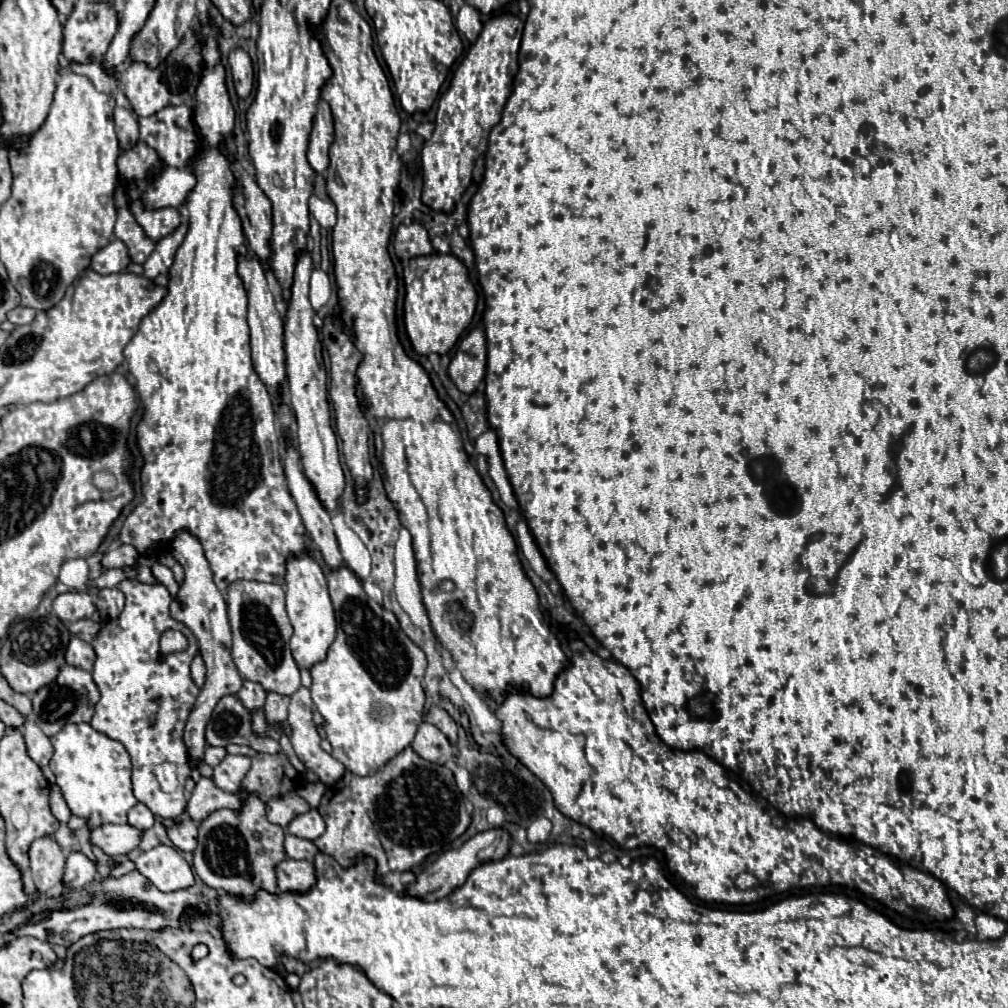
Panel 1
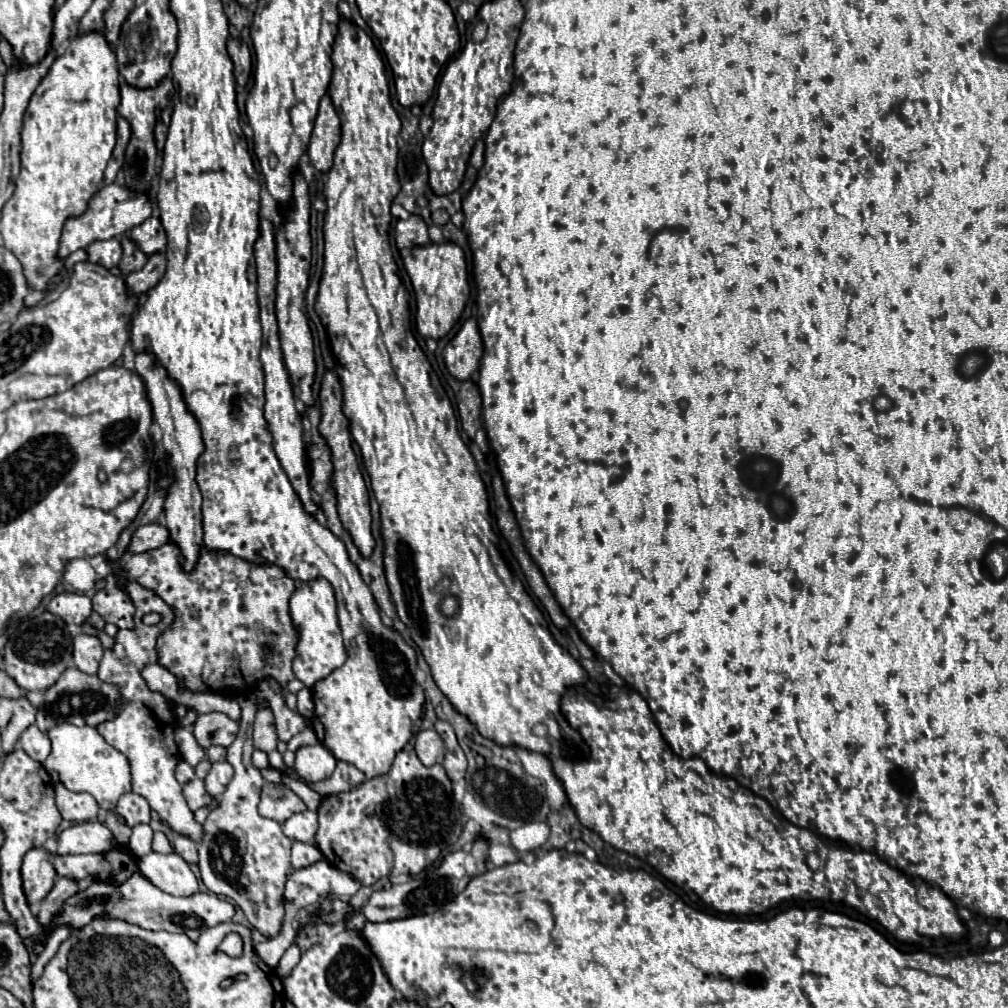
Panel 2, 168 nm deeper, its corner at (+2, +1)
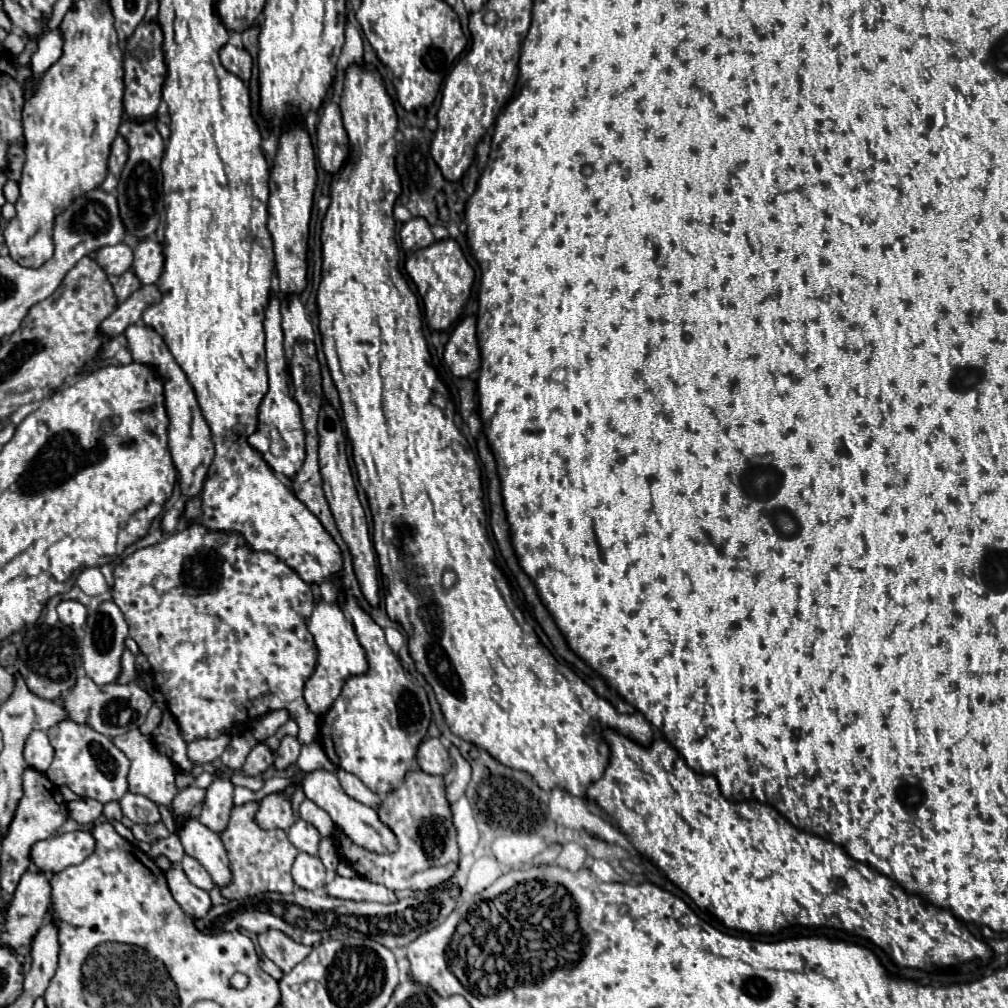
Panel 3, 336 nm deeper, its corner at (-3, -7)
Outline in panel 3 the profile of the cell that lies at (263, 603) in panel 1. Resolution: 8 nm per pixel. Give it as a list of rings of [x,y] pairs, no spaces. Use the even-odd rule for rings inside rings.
[[[285,736],[285,738],[281,740],[281,746],[279,746],[279,750],[277,750],[277,756],[275,756],[273,766],[275,766],[277,770],[285,770],[285,768],[293,766],[293,764],[297,762],[299,748],[301,748],[301,744],[299,744],[299,740],[297,740],[295,736]]]

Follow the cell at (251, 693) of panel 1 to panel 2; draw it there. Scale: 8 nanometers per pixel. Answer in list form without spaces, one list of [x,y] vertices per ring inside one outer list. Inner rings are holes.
[[[246,694],[244,702],[238,702],[242,708],[240,716],[240,732],[232,746],[228,748],[228,762],[234,766],[234,778],[230,780],[226,792],[220,796],[218,806],[208,814],[206,822],[202,824],[204,836],[198,844],[198,868],[202,874],[204,886],[218,896],[228,896],[232,898],[240,910],[246,914],[250,924],[258,928],[264,936],[274,938],[280,932],[282,926],[282,916],[284,916],[284,904],[282,904],[282,892],[284,892],[284,878],[292,872],[290,866],[290,840],[284,836],[282,826],[274,820],[268,820],[258,814],[258,802],[260,802],[260,790],[264,784],[264,778],[260,770],[252,764],[252,730],[254,730],[254,716],[258,710],[258,702],[254,694]]]

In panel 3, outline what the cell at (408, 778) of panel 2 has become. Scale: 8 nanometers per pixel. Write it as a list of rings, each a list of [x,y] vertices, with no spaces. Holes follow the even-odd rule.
[[[409,772],[403,786],[387,796],[379,808],[381,820],[395,832],[399,840],[397,854],[373,854],[353,846],[339,830],[335,830],[335,844],[339,856],[345,858],[359,876],[383,884],[391,890],[429,890],[445,884],[459,864],[457,856],[457,832],[451,822],[451,808],[445,798],[445,786],[441,776],[425,772]]]

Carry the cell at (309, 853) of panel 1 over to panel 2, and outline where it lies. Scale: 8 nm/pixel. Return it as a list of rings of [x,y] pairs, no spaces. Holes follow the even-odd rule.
[[[292,842],[292,866],[300,868],[300,866],[310,866],[312,862],[322,860],[324,856],[320,854],[320,850],[314,844],[306,844],[306,842]]]

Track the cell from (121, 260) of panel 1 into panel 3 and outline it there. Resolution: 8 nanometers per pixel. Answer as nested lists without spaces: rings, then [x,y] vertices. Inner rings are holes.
[[[125,242],[115,244],[115,246],[103,246],[101,250],[97,250],[97,258],[95,260],[101,264],[101,268],[107,274],[121,276],[125,270],[131,268],[133,250]]]

